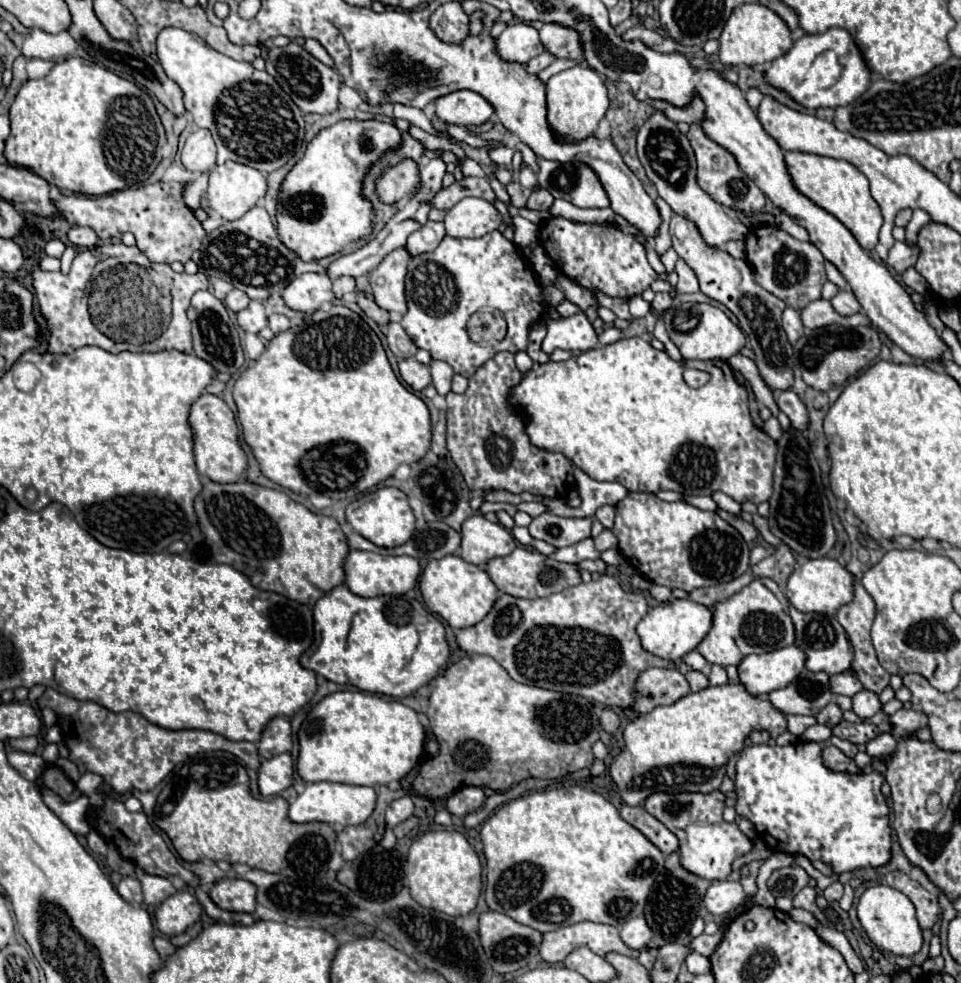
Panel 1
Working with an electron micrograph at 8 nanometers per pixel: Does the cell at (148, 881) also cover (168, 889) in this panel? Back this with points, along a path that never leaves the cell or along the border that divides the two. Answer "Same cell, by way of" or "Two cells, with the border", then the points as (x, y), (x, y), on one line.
Same cell, by way of (159, 884)

